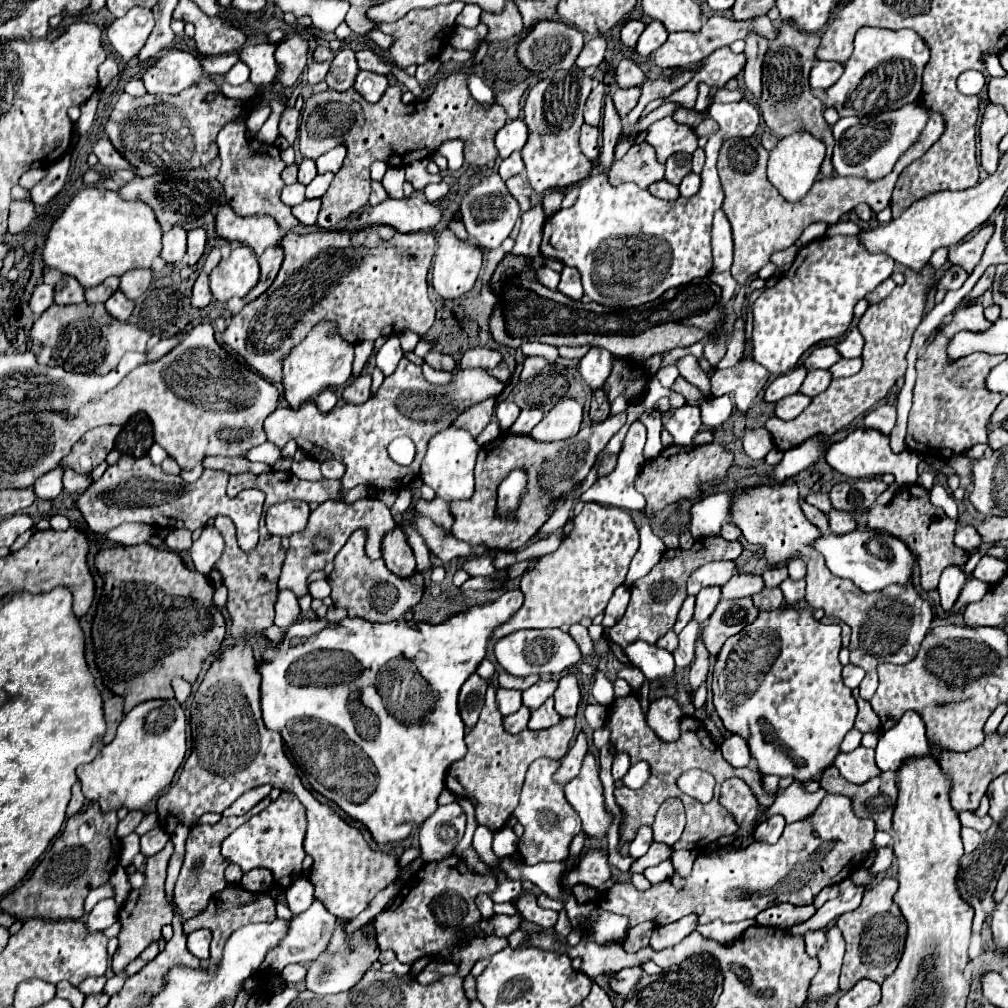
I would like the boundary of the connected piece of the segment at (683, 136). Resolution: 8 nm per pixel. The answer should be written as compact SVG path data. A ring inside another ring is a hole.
M671 116L657 120L649 126L649 132L645 136L649 144L657 148L657 160L665 162L671 154L677 152L695 152L699 146L699 138L691 126L675 122Z

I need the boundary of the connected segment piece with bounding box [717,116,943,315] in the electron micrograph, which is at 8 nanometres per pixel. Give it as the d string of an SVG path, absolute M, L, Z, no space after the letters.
M931 116L925 132L921 134L921 140L905 152L903 160L897 162L897 168L881 180L857 180L857 178L821 178L813 184L809 194L799 200L799 202L787 202L777 188L767 180L767 150L761 146L757 136L749 138L729 138L723 142L721 152L719 152L719 176L721 184L725 190L725 202L723 202L723 212L731 222L733 228L733 242L735 242L735 260L731 274L733 278L741 284L739 291L734 298L734 311L740 315L743 303L750 293L749 278L755 276L765 264L771 262L771 254L785 250L795 244L795 240L801 236L801 232L815 224L815 222L825 222L825 224L835 224L843 214L847 214L853 206L865 202L871 206L871 210L877 214L883 208L889 206L891 192L895 186L897 176L905 166L909 166L913 160L917 160L943 132L943 120L941 116Z

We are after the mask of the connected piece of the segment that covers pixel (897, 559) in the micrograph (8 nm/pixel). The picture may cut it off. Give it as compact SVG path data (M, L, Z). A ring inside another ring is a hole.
M855 530L843 536L837 534L821 536L821 540L813 544L813 548L823 554L825 564L835 576L855 582L863 592L881 592L891 584L899 584L905 588L909 582L913 582L915 568L919 562L917 554L901 538L877 530L865 530L865 532Z

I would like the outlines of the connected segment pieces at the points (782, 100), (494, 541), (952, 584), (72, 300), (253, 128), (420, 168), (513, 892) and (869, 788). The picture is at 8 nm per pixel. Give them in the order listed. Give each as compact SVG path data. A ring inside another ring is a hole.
M783 26L779 30L779 36L775 42L769 44L769 52L765 56L765 88L763 96L759 100L759 110L763 114L765 124L777 138L785 138L793 132L811 132L813 136L819 136L827 146L827 160L821 164L823 176L835 176L835 170L831 168L831 154L835 146L835 138L831 132L831 126L823 118L823 106L821 100L813 96L809 88L809 72L813 64L817 62L817 48L819 48L819 34L807 34L799 32L793 26Z
M617 414L607 418L601 424L581 428L573 440L553 442L553 444L537 444L531 436L501 436L491 444L483 446L477 458L475 468L475 494L471 500L461 500L451 504L451 512L455 514L453 536L457 540L469 544L487 544L489 550L517 550L523 548L535 532L543 526L551 512L545 512L545 500L553 500L553 496L561 496L565 488L571 488L577 480L585 480L591 466L595 464L597 454L607 446L607 442L621 430L627 422L627 414ZM513 468L533 468L533 484L529 486L529 496L525 496L525 504L521 504L517 512L517 520L499 520L495 514L497 502L497 484L513 470Z
M949 566L943 570L941 582L939 582L939 596L941 596L941 606L945 612L951 612L965 582L967 582L967 574L963 572L961 566Z
M63 276L55 286L55 302L57 304L81 304L83 298L83 286L73 276Z
M263 106L263 108L253 108L251 114L249 114L249 120L247 120L247 130L251 132L251 136L257 134L257 130L261 130L261 126L265 124L265 120L269 118L271 110L269 106Z
M423 158L423 160L415 160L405 166L405 178L407 182L413 184L415 190L423 190L431 182L441 182L441 174L429 174L427 164L429 160Z
M495 870L494 875L499 880L497 892L493 892L493 896L491 896L495 902L511 902L511 900L517 900L523 894L523 886L521 886L520 881L509 880L499 870Z
M835 766L827 768L821 776L821 786L827 792L845 794L853 800L853 808L861 818L873 818L877 830L891 830L893 810L897 804L897 782L895 778L871 778L865 784L853 784L841 778Z

